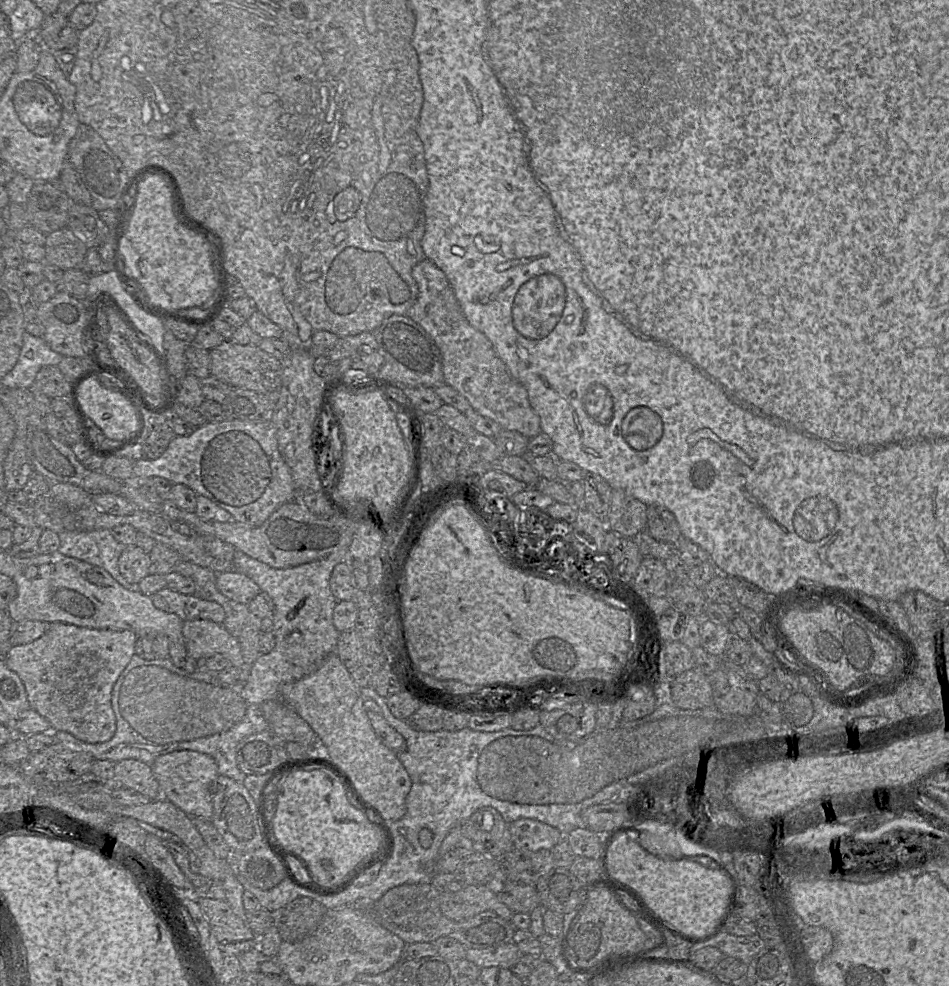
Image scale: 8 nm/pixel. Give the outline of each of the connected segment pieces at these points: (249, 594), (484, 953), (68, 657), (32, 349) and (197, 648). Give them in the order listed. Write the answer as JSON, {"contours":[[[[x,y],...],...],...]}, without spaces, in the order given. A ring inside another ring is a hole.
{"contours":[[[[235,570],[218,573],[216,586],[223,595],[242,604],[248,604],[261,592],[251,578]]],[[[512,942],[498,947],[467,948],[466,958],[479,968],[503,967],[510,968],[522,956],[520,949]]],[[[53,622],[38,639],[27,644],[12,645],[4,662],[22,681],[30,709],[44,717],[52,731],[68,732],[86,743],[103,743],[115,734],[116,718],[111,706],[111,692],[114,683],[135,655],[138,636],[131,630],[98,629]]],[[[24,332],[17,363],[13,369],[3,377],[1,387],[33,389],[37,372],[44,366],[58,366],[63,357],[61,354],[53,351],[42,337],[36,337]]],[[[188,620],[183,622],[182,634],[186,650],[192,658],[203,662],[214,654],[222,654],[234,667],[241,668],[242,650],[238,638],[223,624],[210,620]]]]}

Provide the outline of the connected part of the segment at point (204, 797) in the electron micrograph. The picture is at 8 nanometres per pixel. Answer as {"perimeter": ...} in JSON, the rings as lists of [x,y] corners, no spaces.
{"perimeter":[[[177,750],[160,755],[150,766],[160,786],[162,798],[190,817],[212,818],[212,783],[219,773],[217,764],[211,756],[196,751]]]}

